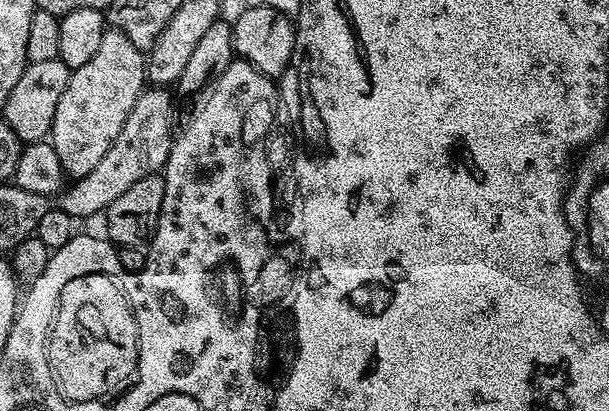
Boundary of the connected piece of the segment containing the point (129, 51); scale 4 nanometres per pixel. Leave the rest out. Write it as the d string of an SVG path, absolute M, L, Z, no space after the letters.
M114 29L101 37L97 54L81 69L71 72L71 80L57 101L57 113L49 141L59 154L59 160L68 176L87 175L105 153L109 145L121 133L137 97L145 89L145 55L137 50L125 37L125 33Z

